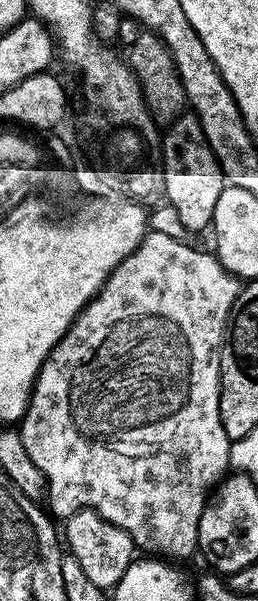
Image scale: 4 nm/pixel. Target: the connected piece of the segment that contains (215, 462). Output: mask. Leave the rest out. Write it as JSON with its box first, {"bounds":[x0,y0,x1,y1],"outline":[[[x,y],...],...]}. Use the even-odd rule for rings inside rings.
{"bounds":[18,230,241,561],"outline":[[[149,230],[147,234],[145,234],[144,238],[140,240],[139,247],[134,248],[134,250],[132,250],[132,252],[128,254],[128,256],[126,256],[111,273],[109,273],[107,281],[100,286],[100,290],[92,296],[90,302],[80,311],[76,320],[73,321],[72,326],[69,327],[68,332],[56,342],[54,349],[50,354],[48,354],[46,361],[40,367],[40,371],[36,375],[36,381],[32,385],[32,393],[28,401],[28,410],[24,412],[24,418],[18,427],[20,436],[22,437],[22,445],[26,445],[26,453],[30,453],[30,461],[34,461],[34,465],[38,465],[38,469],[42,469],[42,477],[48,486],[46,507],[53,516],[61,515],[61,520],[67,521],[71,515],[78,513],[79,511],[96,511],[106,521],[110,521],[114,525],[118,525],[121,529],[123,529],[123,531],[132,538],[133,544],[135,544],[139,550],[140,547],[144,550],[141,552],[151,553],[156,557],[167,557],[172,561],[180,561],[176,559],[188,559],[192,554],[194,556],[197,554],[200,545],[200,542],[198,541],[198,521],[202,517],[204,507],[208,503],[210,492],[221,482],[221,480],[225,478],[226,472],[230,467],[228,462],[230,440],[227,437],[226,430],[222,427],[222,421],[219,419],[221,371],[220,351],[224,341],[224,331],[228,324],[228,316],[230,316],[230,309],[232,308],[234,301],[237,299],[241,286],[239,278],[230,274],[230,272],[228,272],[226,268],[219,263],[215,254],[199,251],[198,248],[191,247],[190,244],[183,243],[182,240],[175,239],[174,236],[167,235],[164,231]],[[171,315],[177,315],[180,318],[180,325],[173,325],[172,327],[166,326],[165,322]]]}

